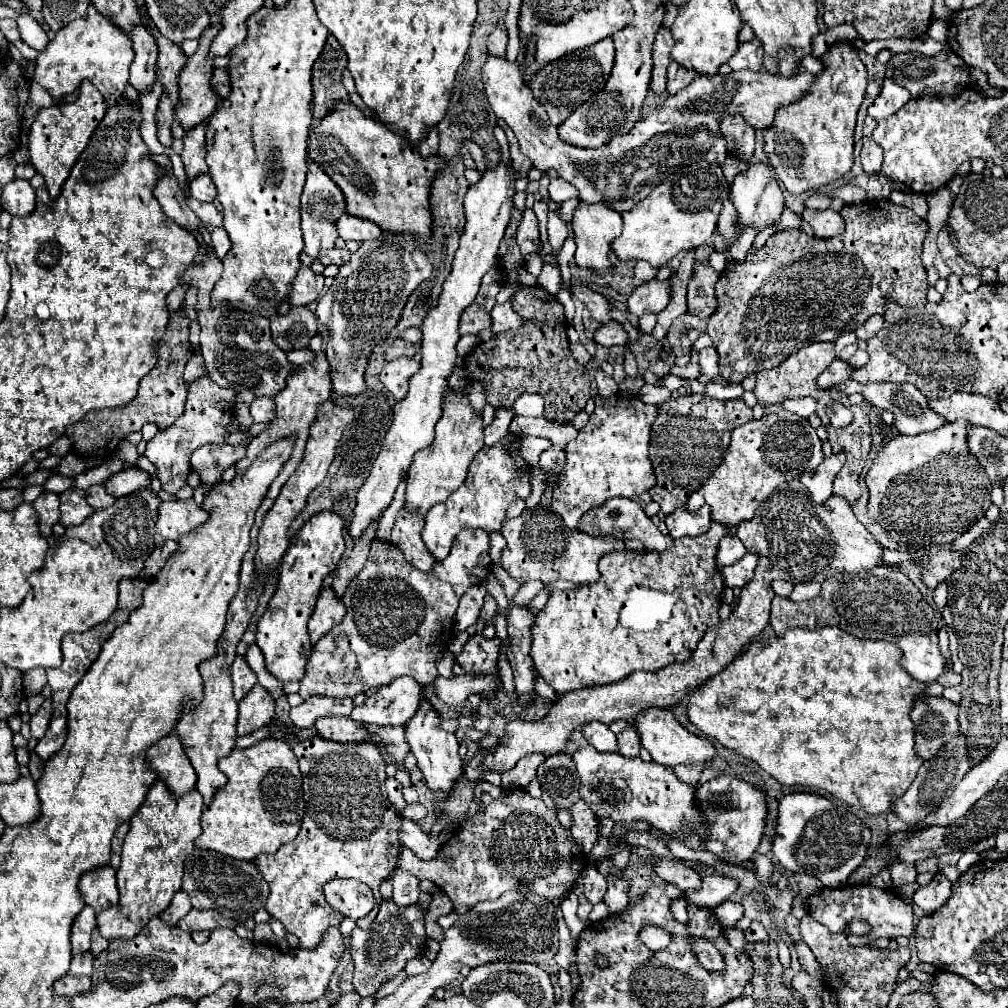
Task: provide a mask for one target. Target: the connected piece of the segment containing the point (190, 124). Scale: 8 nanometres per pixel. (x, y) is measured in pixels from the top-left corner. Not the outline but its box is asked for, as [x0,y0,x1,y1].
[176,24,220,132]

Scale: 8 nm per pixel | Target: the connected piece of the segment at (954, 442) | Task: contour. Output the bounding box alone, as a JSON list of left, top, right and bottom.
[866,422,990,544]

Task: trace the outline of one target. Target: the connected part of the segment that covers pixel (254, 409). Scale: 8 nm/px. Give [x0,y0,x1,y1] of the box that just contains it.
[250,396,276,424]

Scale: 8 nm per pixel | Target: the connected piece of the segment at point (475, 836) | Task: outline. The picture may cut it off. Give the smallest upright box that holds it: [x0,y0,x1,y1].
[398,788,584,907]

